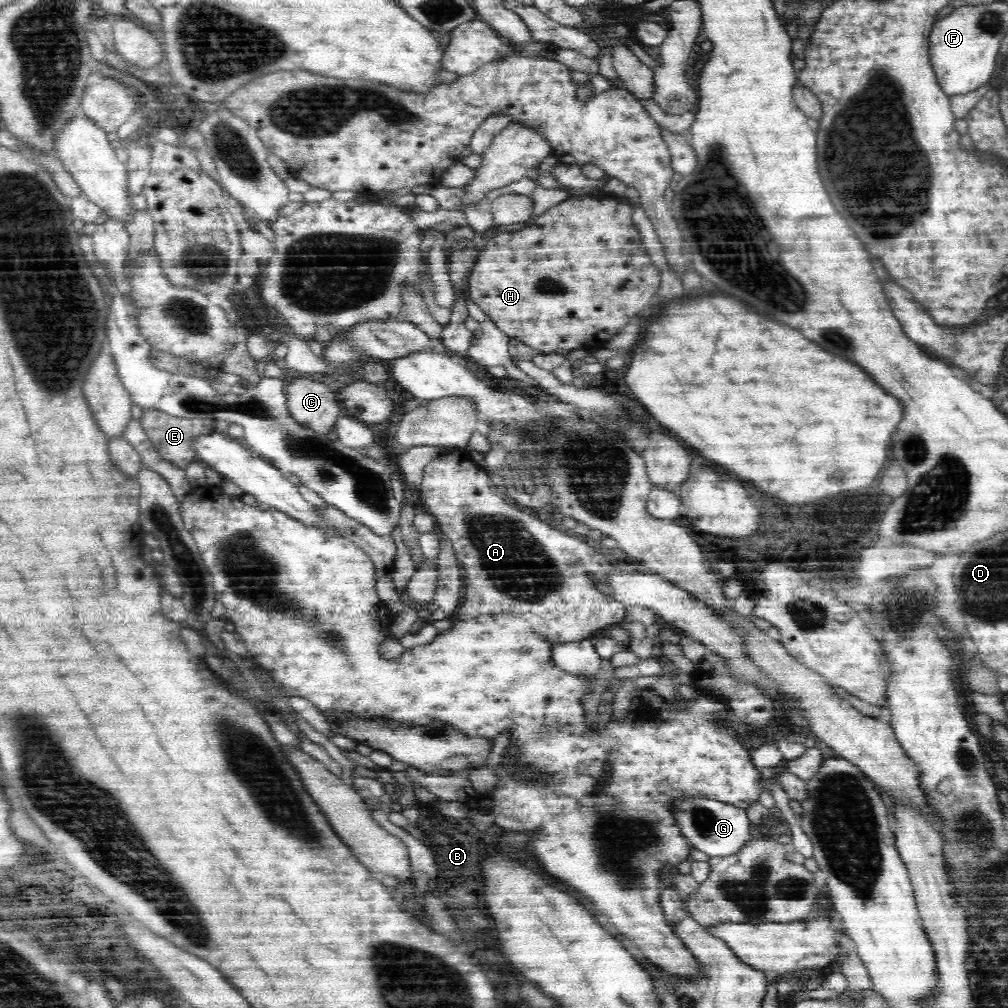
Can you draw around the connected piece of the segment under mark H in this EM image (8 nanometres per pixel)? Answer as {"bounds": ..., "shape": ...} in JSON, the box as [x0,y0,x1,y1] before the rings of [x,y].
{"bounds":[469,194,662,353],"shape":[[[595,194],[570,195],[564,202],[560,202],[557,206],[550,208],[548,212],[542,214],[535,223],[531,225],[519,225],[513,228],[497,228],[496,234],[488,241],[481,243],[482,250],[476,268],[470,278],[470,294],[469,298],[478,305],[484,312],[487,312],[500,330],[503,330],[509,337],[517,339],[521,343],[541,351],[542,353],[568,353],[573,349],[589,349],[603,347],[604,344],[612,338],[612,334],[616,334],[620,330],[620,326],[628,324],[630,319],[644,310],[650,304],[652,297],[660,290],[662,284],[662,272],[658,270],[658,266],[654,266],[652,258],[646,250],[646,246],[642,244],[642,236],[638,226],[632,220],[631,204],[620,204],[612,198],[606,200],[596,200]]]}

